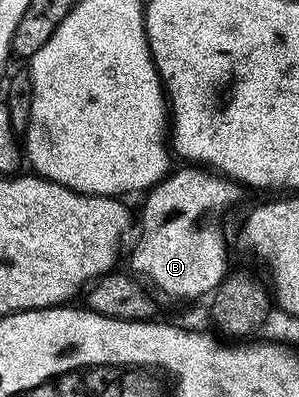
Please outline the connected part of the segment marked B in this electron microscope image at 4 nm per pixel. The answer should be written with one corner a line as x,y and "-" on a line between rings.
183,166
183,169
172,171
167,179
162,180
160,184
156,184
150,192
146,193
143,204
143,229
139,232
139,241
135,244
135,249
131,252
131,267
130,271
134,273
139,280
146,282
152,289
156,288
159,292
164,292
173,300
199,300
202,296
210,297
216,293
219,287
222,286
223,280
229,275
227,268
227,240
223,237
223,232
217,225
211,224
211,219
214,216
219,216
222,212
227,212
239,199
243,196
244,189
236,184
234,180
229,180
225,176
218,175
210,170
204,170
199,166

